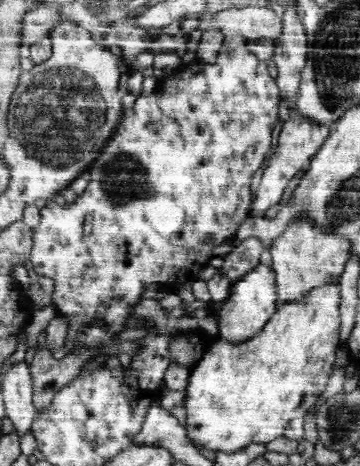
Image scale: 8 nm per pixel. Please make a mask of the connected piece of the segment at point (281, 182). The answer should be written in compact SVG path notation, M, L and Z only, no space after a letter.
M293 103L291 111L289 111L289 117L281 123L276 131L273 150L269 153L265 165L258 174L250 211L254 210L254 213L263 216L267 209L277 205L291 179L295 177L301 167L309 164L310 158L319 151L323 143L327 142L330 133L330 123L325 124L313 120L311 116L307 116L298 107L298 103Z

